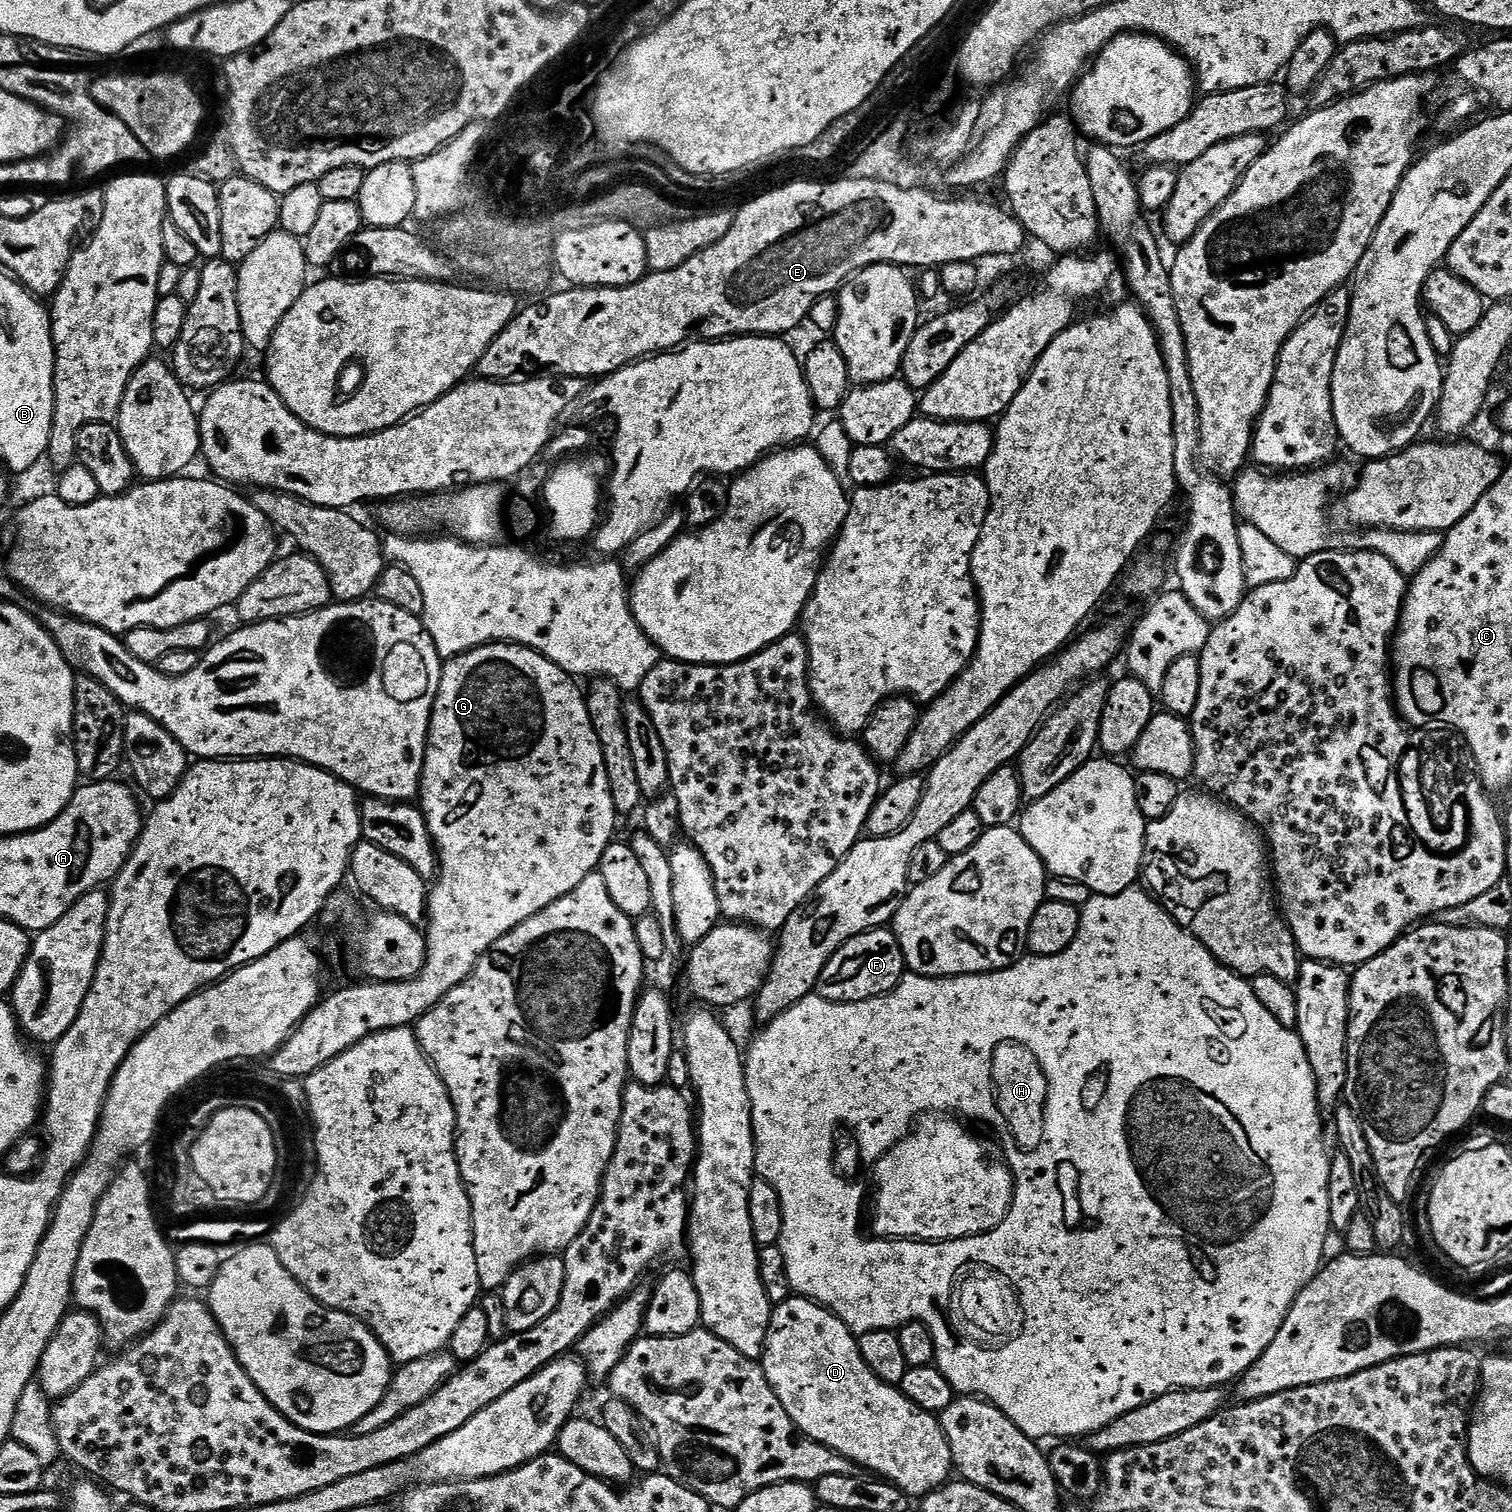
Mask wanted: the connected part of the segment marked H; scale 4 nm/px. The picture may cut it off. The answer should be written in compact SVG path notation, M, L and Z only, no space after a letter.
M1004 1040L996 1046L992 1055L992 1095L994 1108L1004 1119L1012 1140L1020 1150L1031 1150L1039 1146L1044 1137L1044 1107L1048 1101L1046 1074L1024 1044Z

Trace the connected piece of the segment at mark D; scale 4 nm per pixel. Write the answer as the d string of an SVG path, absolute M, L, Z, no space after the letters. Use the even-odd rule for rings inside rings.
M792 1294L789 1295L786 1302L773 1307L770 1326L768 1327L766 1342L764 1343L762 1367L766 1378L770 1382L770 1386L774 1390L774 1394L778 1394L778 1402L782 1402L782 1410L786 1410L786 1414L790 1414L794 1426L801 1436L806 1436L809 1440L818 1442L822 1446L826 1446L830 1450L842 1454L842 1458L846 1458L851 1464L856 1465L857 1469L863 1470L865 1473L879 1479L886 1480L889 1484L898 1486L909 1498L926 1497L934 1490L942 1487L943 1484L949 1483L951 1476L948 1475L953 1475L954 1472L952 1455L950 1454L950 1446L946 1442L946 1434L942 1430L939 1419L933 1413L914 1406L914 1402L910 1402L910 1398L906 1398L901 1394L897 1385L882 1382L882 1378L878 1378L870 1370L870 1366L866 1366L866 1362L860 1353L859 1339L834 1313L823 1308L821 1304L815 1304L813 1300L806 1300L802 1296Z

